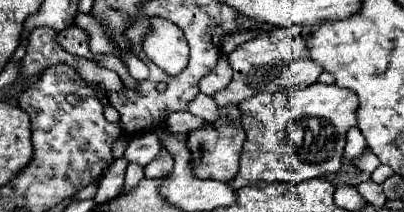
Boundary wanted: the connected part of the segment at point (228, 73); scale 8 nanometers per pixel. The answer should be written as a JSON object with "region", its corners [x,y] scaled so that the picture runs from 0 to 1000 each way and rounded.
{"region":[[[545,259],[530,335],[520,335],[515,354],[505,354],[495,373],[495,429],[505,448],[530,448],[535,429],[554,420],[569,392],[569,373],[574,373],[574,316],[569,316],[559,259]]]}

